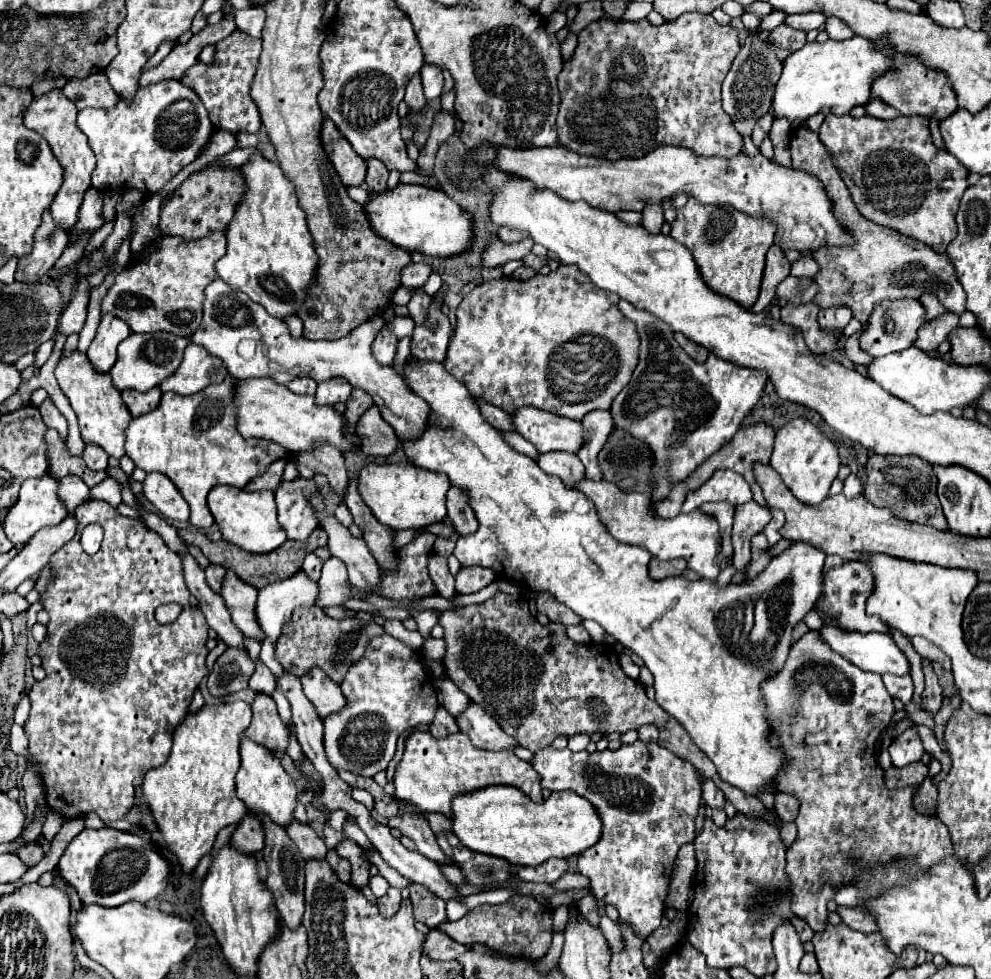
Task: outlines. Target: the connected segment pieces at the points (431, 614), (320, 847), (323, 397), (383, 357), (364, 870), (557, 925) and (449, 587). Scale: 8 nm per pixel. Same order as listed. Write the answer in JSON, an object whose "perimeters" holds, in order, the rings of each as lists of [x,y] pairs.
{"perimeters":[[[[410,611],[410,613],[412,613],[412,617],[414,617],[416,623],[418,623],[418,631],[420,631],[420,635],[422,635],[424,639],[428,639],[428,637],[430,637],[430,629],[436,625],[436,621],[438,621],[438,613],[440,613],[440,611],[422,611],[422,613]]],[[[292,821],[286,831],[288,831],[290,839],[296,843],[296,847],[300,849],[300,853],[306,861],[308,859],[316,859],[316,861],[326,859],[328,849],[326,849],[324,841],[308,825],[300,825],[298,821]]],[[[332,379],[332,381],[322,381],[318,383],[316,389],[316,403],[318,405],[336,405],[336,403],[344,403],[348,399],[352,391],[352,385],[346,379]]],[[[382,329],[372,343],[372,355],[380,365],[392,365],[396,347],[398,347],[398,337],[392,335],[388,329]]],[[[356,865],[354,869],[352,869],[352,875],[350,875],[350,883],[354,885],[354,887],[358,887],[358,889],[364,889],[366,885],[368,885],[368,867],[364,867],[364,865]]],[[[556,907],[552,919],[554,919],[554,931],[564,931],[564,925],[568,921],[568,907]]],[[[432,551],[432,555],[428,555],[428,575],[430,575],[432,583],[436,585],[436,591],[442,597],[450,599],[452,595],[456,595],[456,591],[454,591],[454,577],[448,571],[446,557],[438,555],[436,551]]]]}

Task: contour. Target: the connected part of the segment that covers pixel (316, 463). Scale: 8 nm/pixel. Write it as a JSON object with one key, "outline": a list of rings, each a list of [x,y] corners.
{"outline":[[[324,445],[322,449],[314,449],[310,453],[298,453],[298,471],[300,477],[312,477],[314,473],[324,473],[338,497],[342,499],[346,495],[350,477],[344,467],[344,455],[330,445]]]}

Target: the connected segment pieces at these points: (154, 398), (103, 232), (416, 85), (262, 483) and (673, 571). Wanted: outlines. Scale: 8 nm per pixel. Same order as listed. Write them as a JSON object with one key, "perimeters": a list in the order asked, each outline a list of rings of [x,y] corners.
{"perimeters":[[[[154,387],[152,391],[146,391],[146,393],[122,391],[122,399],[128,405],[128,411],[134,419],[144,415],[144,413],[150,413],[152,409],[156,409],[158,403],[160,403],[160,397],[162,397],[162,393],[160,393],[158,387]]],[[[116,219],[106,221],[106,223],[90,237],[90,241],[88,241],[88,245],[86,245],[86,255],[90,255],[90,251],[92,251],[94,247],[100,247],[100,245],[104,243],[104,239],[114,231],[114,221],[116,221]]],[[[418,73],[410,79],[410,83],[408,83],[408,87],[406,87],[406,97],[404,97],[404,101],[406,101],[406,105],[408,105],[408,117],[410,117],[410,115],[418,115],[418,113],[424,109],[426,97],[424,97],[424,93],[422,93],[422,83],[420,83],[420,75],[418,75]]],[[[280,459],[280,461],[274,461],[264,475],[252,479],[244,489],[246,489],[246,491],[262,491],[262,489],[274,491],[274,489],[280,485],[280,481],[282,481],[284,465],[286,465],[286,461],[282,461],[282,459]]],[[[656,557],[650,559],[648,565],[648,573],[652,579],[664,579],[664,577],[674,577],[680,575],[686,569],[686,561],[684,559],[672,559],[672,561],[660,561]]]]}

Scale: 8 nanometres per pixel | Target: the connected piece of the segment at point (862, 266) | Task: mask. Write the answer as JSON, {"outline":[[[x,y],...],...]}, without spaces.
{"outline":[[[806,125],[798,127],[790,139],[790,151],[794,169],[808,171],[824,183],[842,225],[850,227],[850,233],[856,239],[854,247],[820,247],[818,251],[812,251],[812,257],[820,265],[820,273],[814,277],[820,287],[820,293],[814,299],[818,307],[824,309],[834,305],[848,305],[854,311],[854,317],[866,323],[872,307],[876,307],[876,303],[882,303],[884,299],[918,299],[920,295],[930,293],[936,295],[940,303],[944,303],[946,311],[958,315],[966,311],[966,291],[956,279],[956,271],[948,255],[936,253],[918,239],[864,219],[856,211],[848,187],[844,185],[838,167],[834,167],[834,159],[820,141],[818,133],[808,129]]]}

